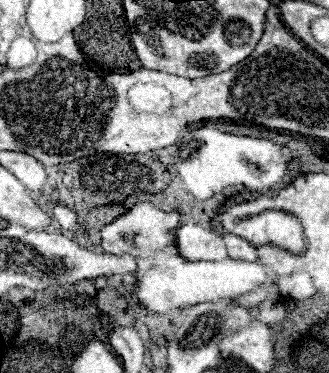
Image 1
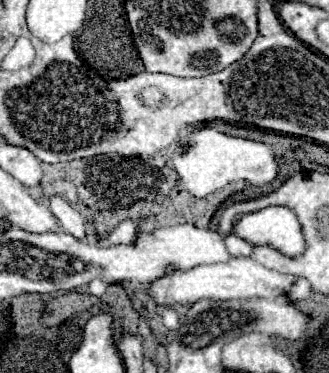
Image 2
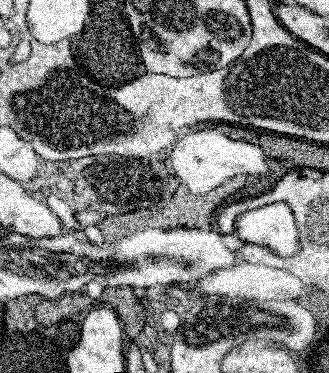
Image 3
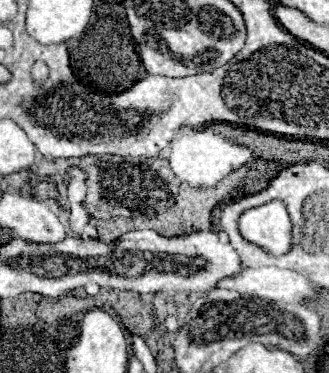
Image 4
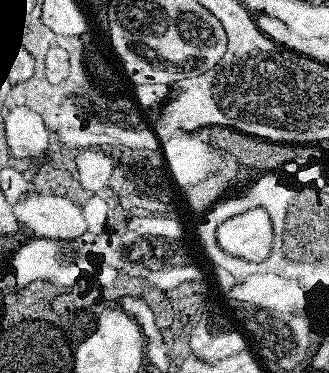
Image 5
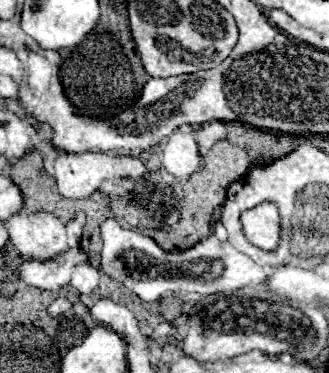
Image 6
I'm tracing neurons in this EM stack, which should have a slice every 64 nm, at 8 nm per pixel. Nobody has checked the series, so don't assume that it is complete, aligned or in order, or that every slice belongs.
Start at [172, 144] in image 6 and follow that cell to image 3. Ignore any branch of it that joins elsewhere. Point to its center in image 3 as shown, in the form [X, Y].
[198, 158]

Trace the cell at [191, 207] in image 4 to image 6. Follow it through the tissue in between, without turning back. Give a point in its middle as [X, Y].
[226, 165]

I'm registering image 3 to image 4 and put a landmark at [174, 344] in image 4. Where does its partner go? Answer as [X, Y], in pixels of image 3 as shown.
[174, 344]

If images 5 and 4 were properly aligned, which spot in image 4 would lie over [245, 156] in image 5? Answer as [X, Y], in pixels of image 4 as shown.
[255, 151]

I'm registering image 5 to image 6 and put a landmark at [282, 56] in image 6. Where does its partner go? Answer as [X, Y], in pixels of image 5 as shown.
[268, 63]

